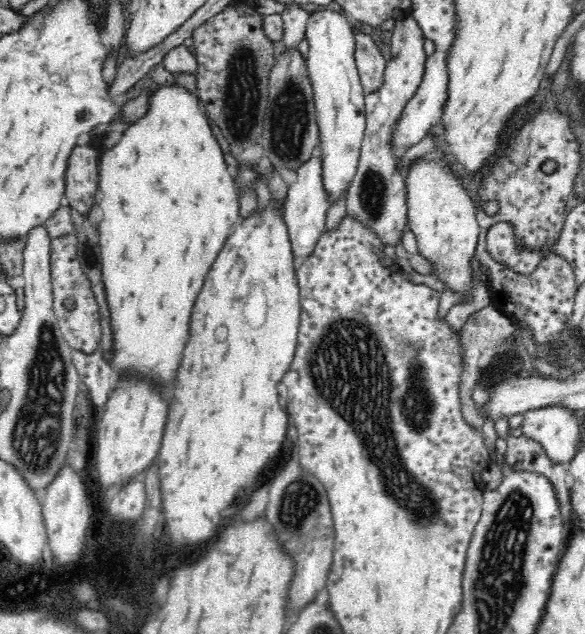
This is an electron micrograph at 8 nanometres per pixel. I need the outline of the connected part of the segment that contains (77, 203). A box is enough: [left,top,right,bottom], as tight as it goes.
[65,146,98,216]

